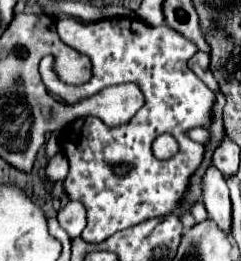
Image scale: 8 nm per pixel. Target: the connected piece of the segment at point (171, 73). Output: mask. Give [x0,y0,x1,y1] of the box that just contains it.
[39,16,213,242]

